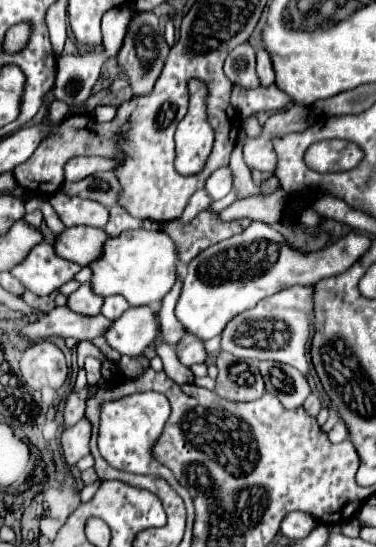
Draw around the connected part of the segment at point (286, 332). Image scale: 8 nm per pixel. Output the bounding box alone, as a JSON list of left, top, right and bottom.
[221,286,313,376]

